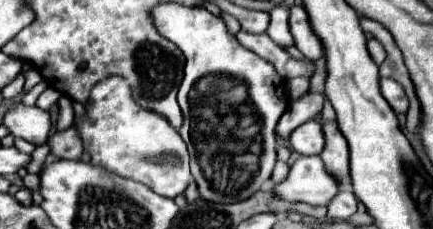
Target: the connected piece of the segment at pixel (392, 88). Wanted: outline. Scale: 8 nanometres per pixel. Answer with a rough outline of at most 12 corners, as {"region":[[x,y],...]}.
{"region":[[382,78],[380,90],[396,114],[408,112],[408,98],[396,80]]}

